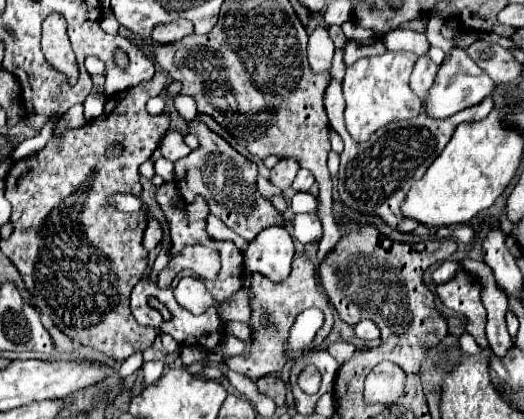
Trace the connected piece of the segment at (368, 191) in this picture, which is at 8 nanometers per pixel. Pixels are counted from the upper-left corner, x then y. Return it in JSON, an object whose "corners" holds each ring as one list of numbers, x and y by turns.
{"corners":[[330,80,324,92,324,106,332,130,336,130,344,140,344,152,340,154,340,172,338,172,340,198,352,210,358,210,362,214,378,214,400,232,412,232,420,224,416,220,406,220,406,216,402,216,402,200,406,200,406,192,418,178,424,176,426,168,434,162,434,158,440,156,440,152,452,138,456,126,462,122,474,122,486,118,494,108,494,100,482,100,482,104,476,104,474,108,468,108,466,112,458,112,456,116,444,120,418,114,412,120,392,122,386,128,380,128,368,142,362,144,354,142,344,128,344,118,342,118,344,96,342,96,342,84,338,80]]}

